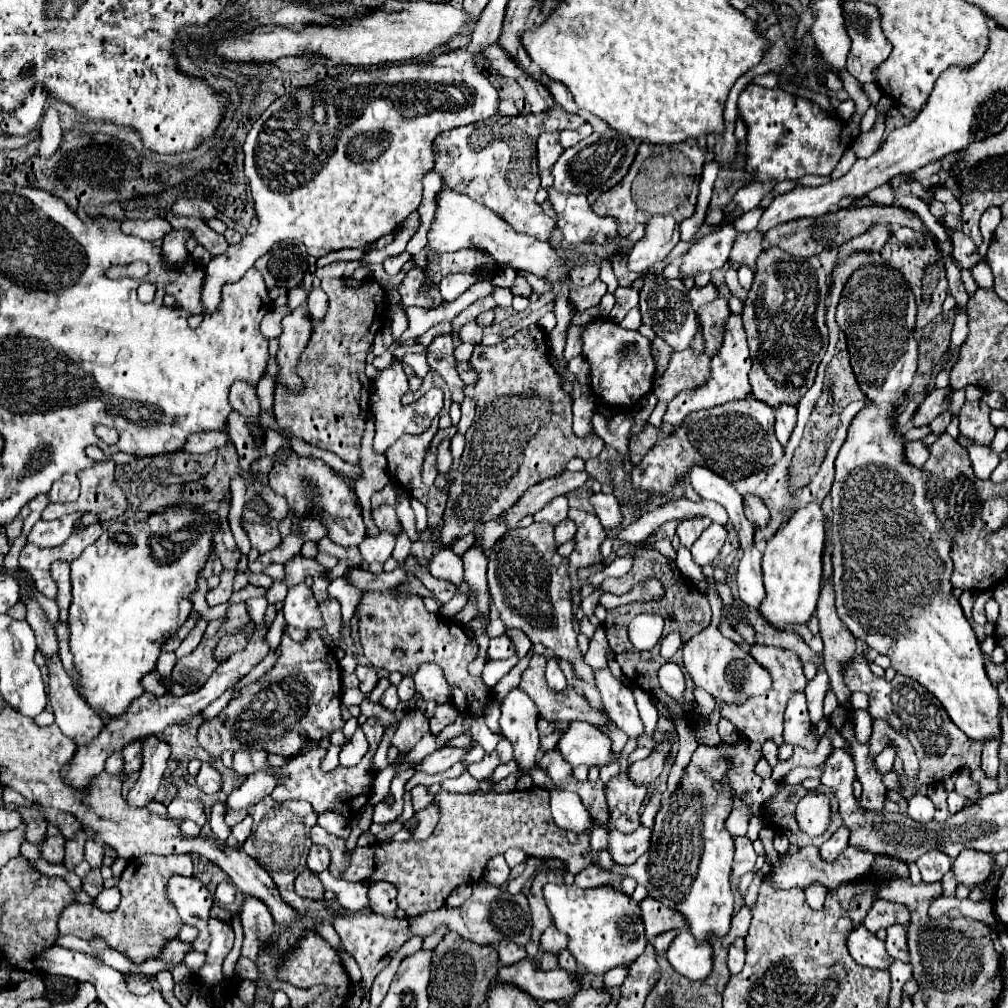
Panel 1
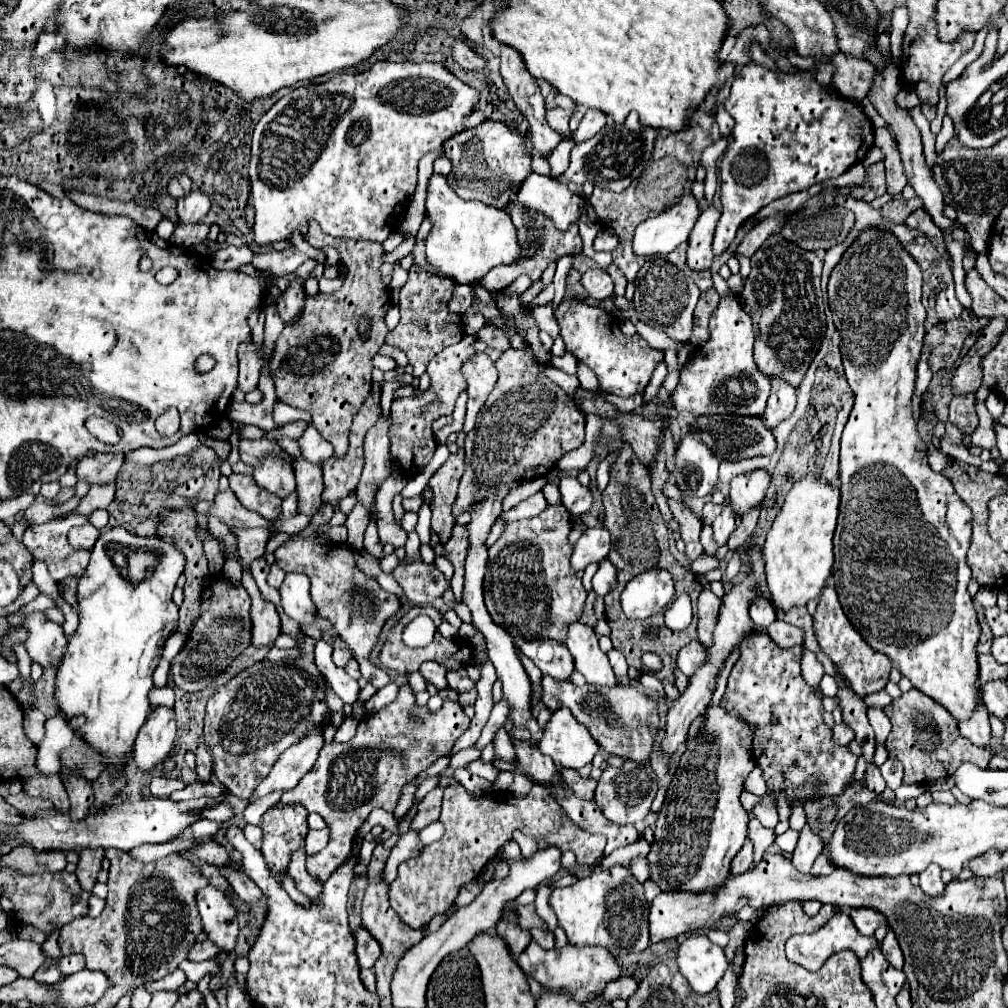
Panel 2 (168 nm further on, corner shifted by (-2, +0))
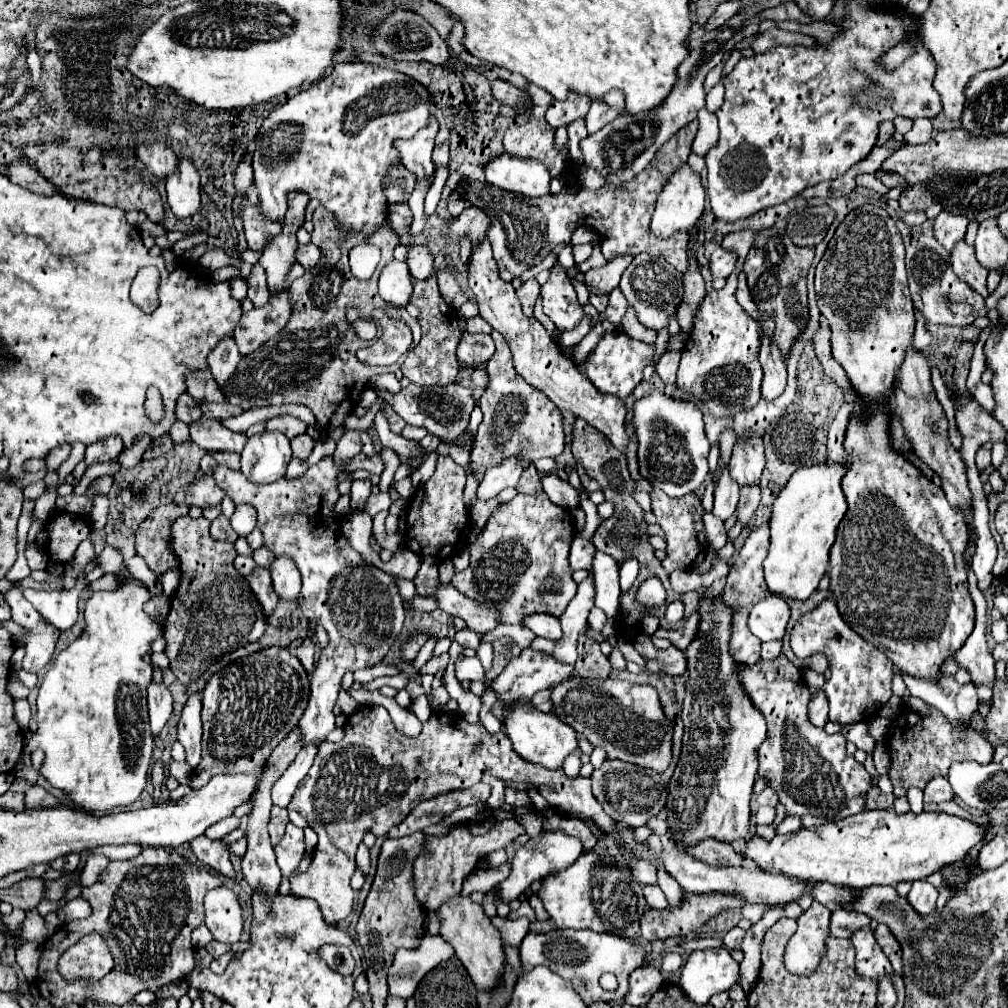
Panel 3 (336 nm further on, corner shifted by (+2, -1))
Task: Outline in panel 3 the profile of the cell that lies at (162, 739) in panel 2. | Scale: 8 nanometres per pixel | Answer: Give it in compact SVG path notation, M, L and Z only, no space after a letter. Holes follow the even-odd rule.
M151 681L147 687L147 701L149 701L149 721L151 721L151 733L157 735L167 719L171 717L173 711L173 701L171 701L171 693L163 683L155 683Z

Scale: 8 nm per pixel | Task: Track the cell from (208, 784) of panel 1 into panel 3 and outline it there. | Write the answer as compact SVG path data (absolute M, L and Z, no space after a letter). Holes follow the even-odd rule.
M201 691L193 693L185 707L183 707L183 713L179 717L179 723L177 723L177 741L185 747L185 753L187 753L187 763L191 767L197 767L199 765L199 759L201 759Z

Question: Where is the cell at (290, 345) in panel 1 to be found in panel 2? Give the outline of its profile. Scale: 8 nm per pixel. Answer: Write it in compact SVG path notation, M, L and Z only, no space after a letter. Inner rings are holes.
M297 280L293 282L285 292L283 296L277 300L277 308L279 308L279 316L285 324L293 324L301 318L303 314L303 306L305 306L305 290L303 290L303 284Z

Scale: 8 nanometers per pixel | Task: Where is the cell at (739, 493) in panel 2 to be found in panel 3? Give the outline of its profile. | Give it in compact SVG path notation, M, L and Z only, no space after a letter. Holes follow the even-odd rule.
M741 435L733 447L733 455L729 461L729 473L739 485L759 483L761 471L765 467L763 441L759 435L745 437Z

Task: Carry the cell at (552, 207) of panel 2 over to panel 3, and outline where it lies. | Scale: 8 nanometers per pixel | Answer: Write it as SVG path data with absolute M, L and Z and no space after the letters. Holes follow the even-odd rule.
M503 153L483 165L487 181L499 189L527 197L549 195L549 171L537 159L521 159Z

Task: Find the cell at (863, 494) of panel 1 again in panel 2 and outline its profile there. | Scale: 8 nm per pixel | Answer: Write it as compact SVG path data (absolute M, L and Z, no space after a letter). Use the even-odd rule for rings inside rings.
M865 230L857 242L843 254L837 268L831 272L829 278L829 308L833 314L833 322L837 332L841 334L841 358L845 366L847 382L855 394L855 406L851 410L851 416L845 424L843 438L841 438L841 460L839 460L839 480L841 480L841 504L839 504L839 520L837 530L833 538L835 546L835 564L833 564L833 576L835 576L835 590L839 594L839 602L843 606L843 612L847 614L853 628L863 636L863 640L881 654L887 654L899 668L901 676L909 678L917 690L923 694L935 698L941 706L945 706L951 716L959 722L969 720L979 704L983 704L981 690L977 686L979 680L979 660L977 660L977 642L981 636L981 626L977 622L977 614L971 602L971 596L967 592L967 584L971 582L971 570L967 566L967 550L971 542L971 512L963 502L959 502L959 496L955 494L951 482L943 474L937 474L931 470L927 462L927 446L919 438L915 428L915 418L911 412L911 396L915 390L915 370L923 348L923 336L925 336L925 308L921 304L921 270L915 266L915 260L895 242L895 236L881 230Z

